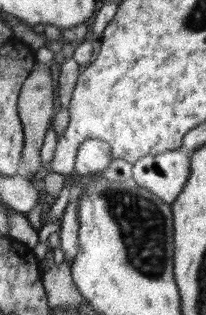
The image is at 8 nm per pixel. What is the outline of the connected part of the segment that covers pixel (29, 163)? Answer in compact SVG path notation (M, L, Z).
M36 61L33 71L27 76L27 79L23 82L21 91L18 95L18 112L22 121L22 128L24 131L23 142L23 157L19 170L19 175L26 176L30 179L35 175L41 165L44 163L41 161L41 154L39 151L43 145L45 134L51 127L53 115L53 79L51 76L53 69L50 64L43 64Z

